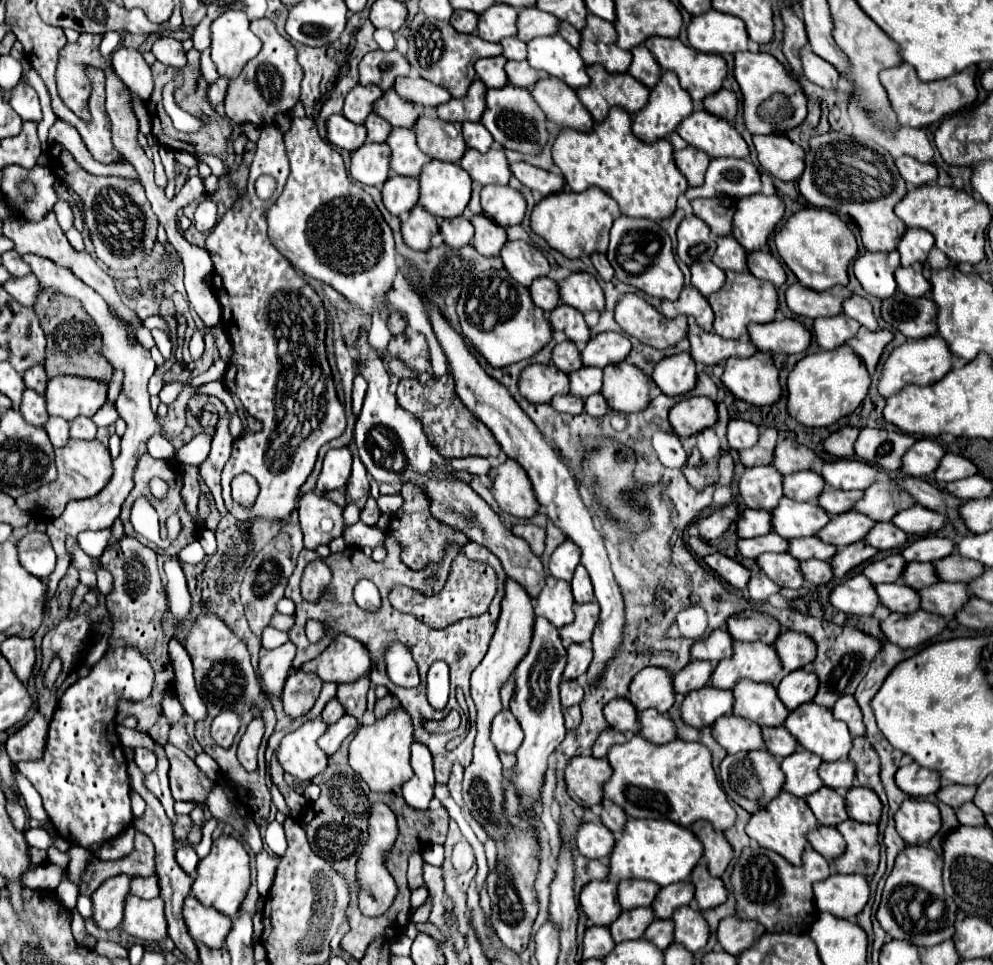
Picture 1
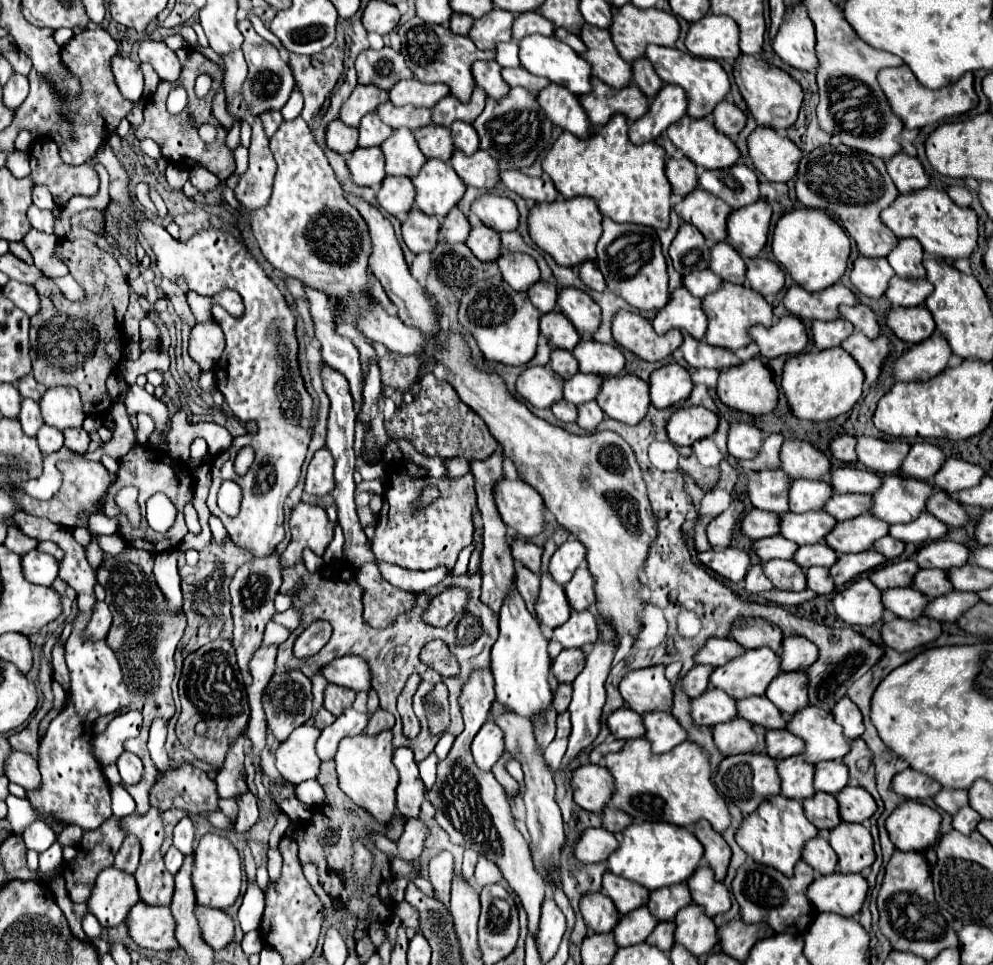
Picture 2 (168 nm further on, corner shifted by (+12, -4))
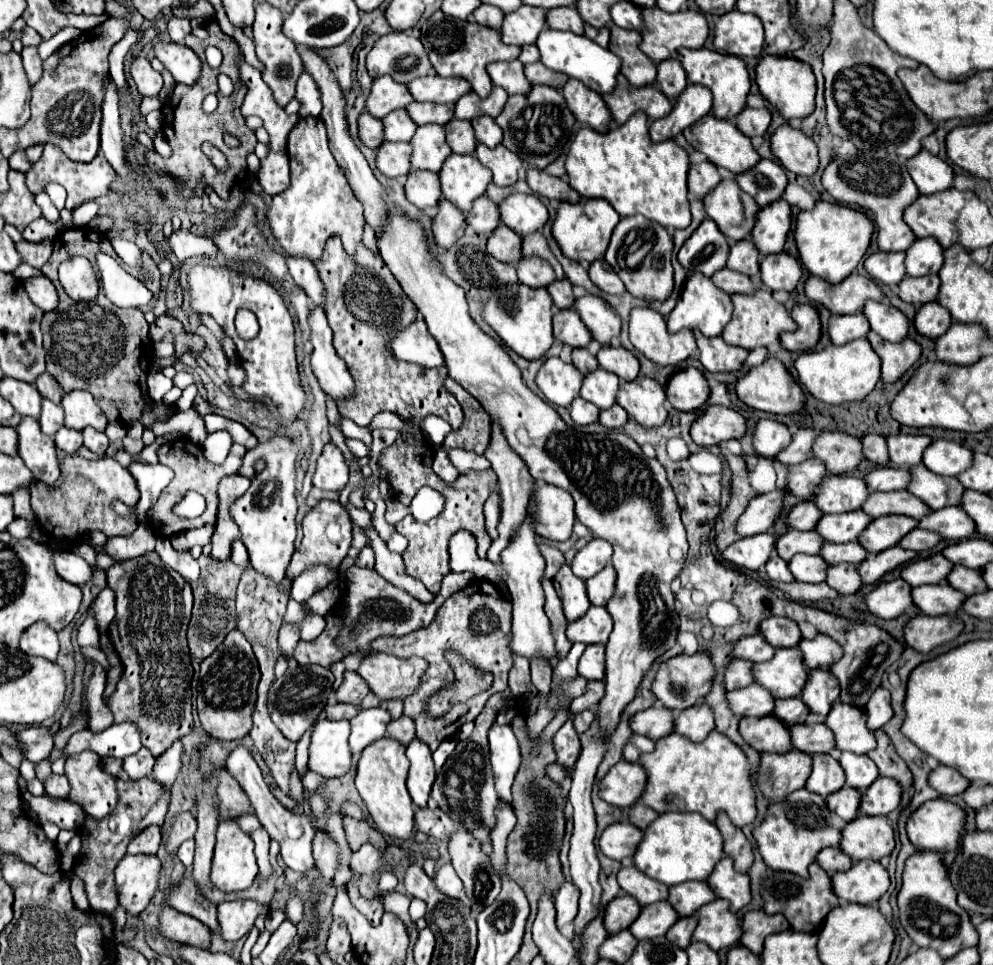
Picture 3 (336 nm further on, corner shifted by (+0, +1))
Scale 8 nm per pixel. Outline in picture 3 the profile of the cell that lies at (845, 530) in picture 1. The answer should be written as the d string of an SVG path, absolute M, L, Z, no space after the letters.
M880 516L874 518L858 538L858 544L868 552L880 552L892 548L902 540L910 530L916 528L916 520L910 516Z

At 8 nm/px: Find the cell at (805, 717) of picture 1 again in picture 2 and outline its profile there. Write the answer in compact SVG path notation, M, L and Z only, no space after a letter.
M806 707L802 711L798 711L790 721L788 721L788 731L792 731L794 735L802 737L806 741L806 759L810 763L820 763L820 761L826 761L826 759L842 759L848 751L850 751L850 741L842 735L842 729L840 725L834 721L832 713L830 711L824 711L824 709L816 709L816 707Z

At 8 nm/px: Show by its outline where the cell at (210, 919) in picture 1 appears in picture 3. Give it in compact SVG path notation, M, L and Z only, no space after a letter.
M232 900L218 904L220 934L224 940L234 942L244 938L254 926L256 918L262 914L262 906L254 900Z

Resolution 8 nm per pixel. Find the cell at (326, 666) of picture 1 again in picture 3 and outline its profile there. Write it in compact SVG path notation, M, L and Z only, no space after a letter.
M368 654L358 666L358 674L368 682L380 700L404 700L410 696L424 674L426 662L420 658L396 658L390 654Z

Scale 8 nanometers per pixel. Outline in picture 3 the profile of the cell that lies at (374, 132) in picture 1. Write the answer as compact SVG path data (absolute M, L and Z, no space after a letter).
M404 110L390 112L388 116L382 118L382 124L384 124L384 140L390 142L408 142L418 128Z

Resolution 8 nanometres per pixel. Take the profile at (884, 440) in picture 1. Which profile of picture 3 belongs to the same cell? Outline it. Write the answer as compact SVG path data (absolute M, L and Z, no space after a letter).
M886 436L890 462L894 466L916 466L922 462L922 452L932 442L930 436Z

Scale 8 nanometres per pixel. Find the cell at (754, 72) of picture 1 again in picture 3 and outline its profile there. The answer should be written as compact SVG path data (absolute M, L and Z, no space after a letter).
M764 56L756 66L756 84L762 96L778 108L778 112L786 120L806 118L814 112L814 96L816 96L816 78L806 62L788 56Z

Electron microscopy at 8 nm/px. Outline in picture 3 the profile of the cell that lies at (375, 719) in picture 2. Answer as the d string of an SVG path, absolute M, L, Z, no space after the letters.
M400 716L398 720L390 720L388 722L388 728L386 728L386 734L402 744L408 744L414 736L414 722L408 718L408 716Z

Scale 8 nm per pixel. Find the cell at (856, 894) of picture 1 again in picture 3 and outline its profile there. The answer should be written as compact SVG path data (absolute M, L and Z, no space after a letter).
M862 860L846 872L832 876L832 890L842 902L872 904L890 886L886 868L874 860Z

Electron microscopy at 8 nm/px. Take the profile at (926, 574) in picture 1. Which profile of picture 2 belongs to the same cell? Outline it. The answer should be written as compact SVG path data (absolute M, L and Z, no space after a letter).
M920 569L920 573L916 573L914 577L914 587L920 593L928 595L930 599L954 591L952 583L948 581L946 571L940 571L940 569Z

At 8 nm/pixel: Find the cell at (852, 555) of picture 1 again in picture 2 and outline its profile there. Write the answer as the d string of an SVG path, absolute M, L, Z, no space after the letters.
M870 549L870 551L862 551L862 553L850 553L850 555L840 555L836 565L832 565L830 573L834 577L836 587L846 585L848 581L856 579L860 573L866 573L870 569L876 569L878 565L886 563L888 559L884 555L880 555L878 551Z

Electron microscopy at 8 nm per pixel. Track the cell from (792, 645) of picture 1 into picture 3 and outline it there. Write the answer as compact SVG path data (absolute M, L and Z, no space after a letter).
M818 634L814 640L802 640L798 646L804 654L804 664L808 668L828 668L834 664L834 660L840 660L842 656L840 644L836 644L826 634Z

